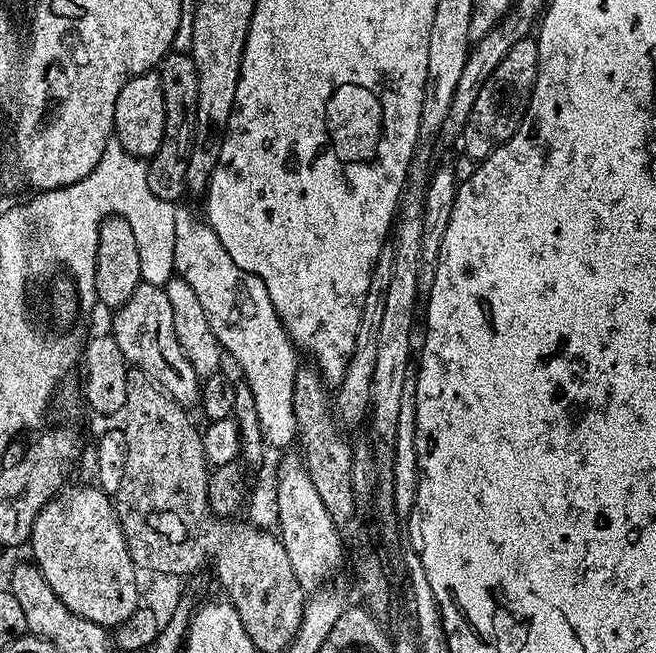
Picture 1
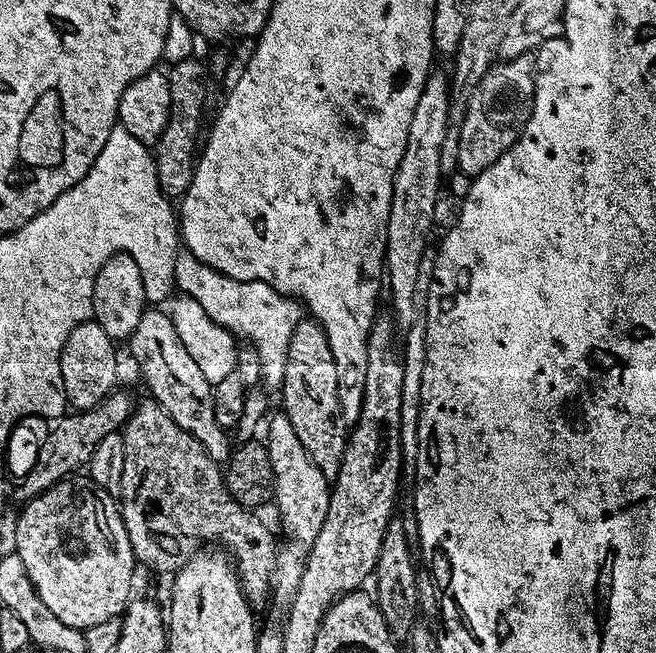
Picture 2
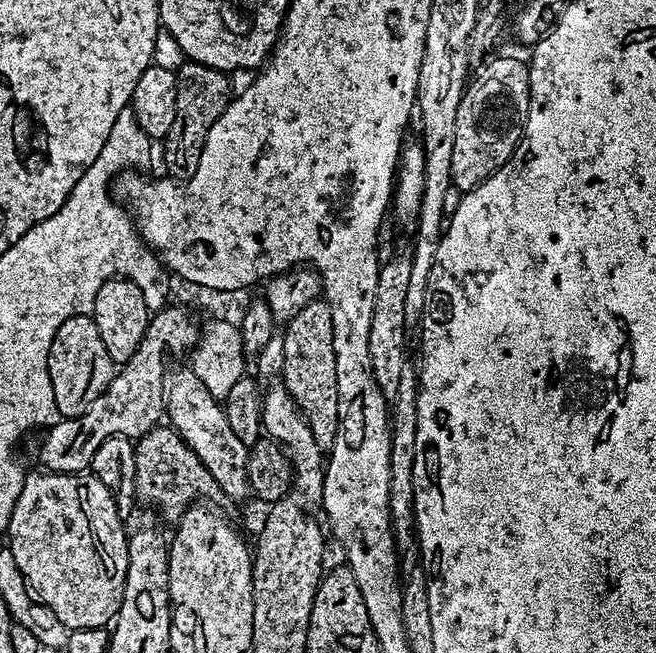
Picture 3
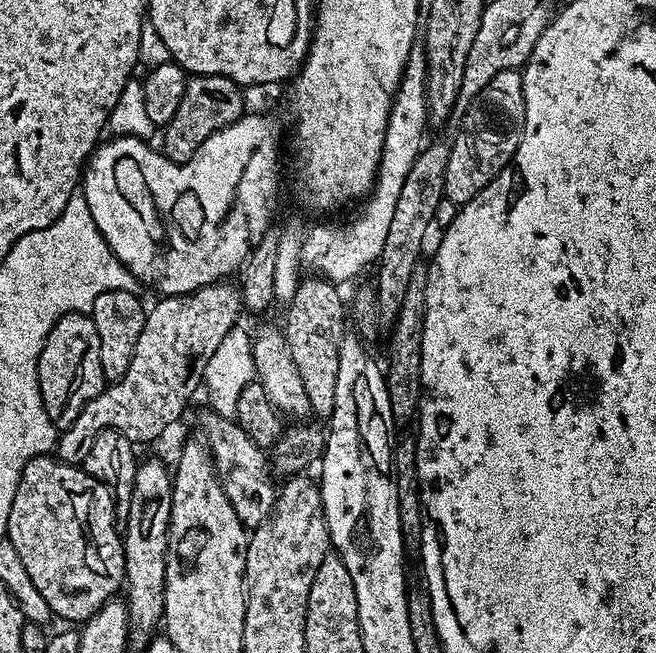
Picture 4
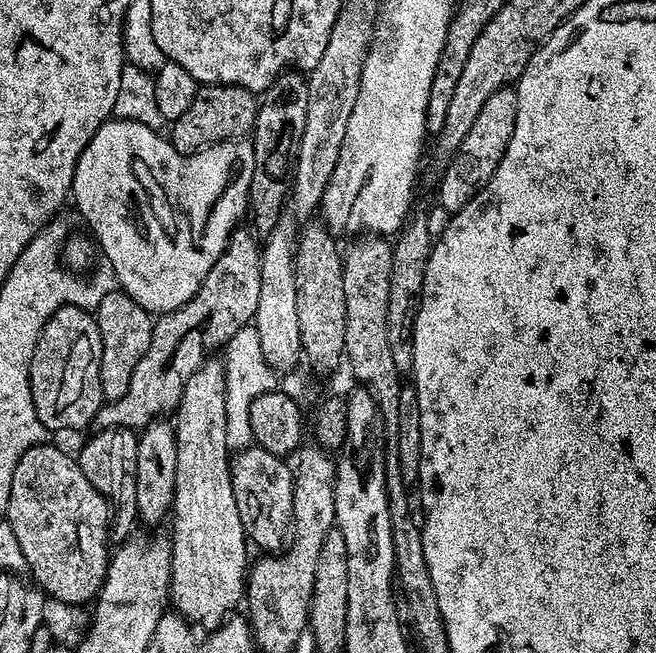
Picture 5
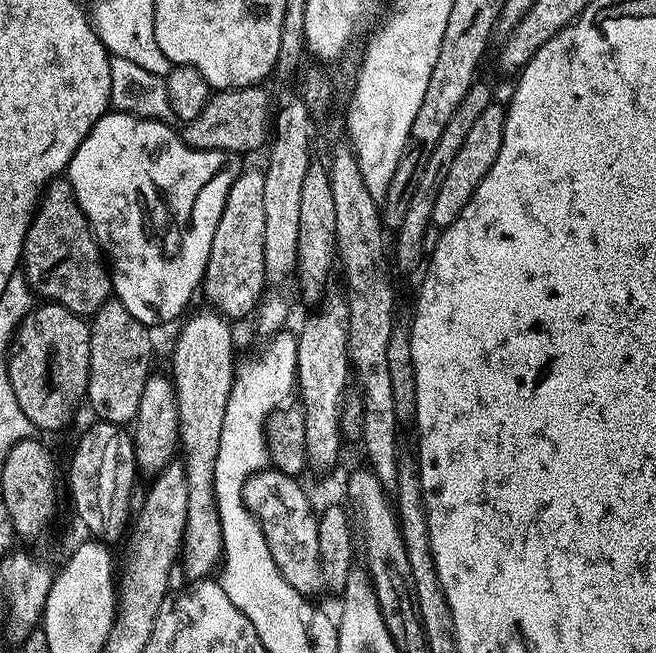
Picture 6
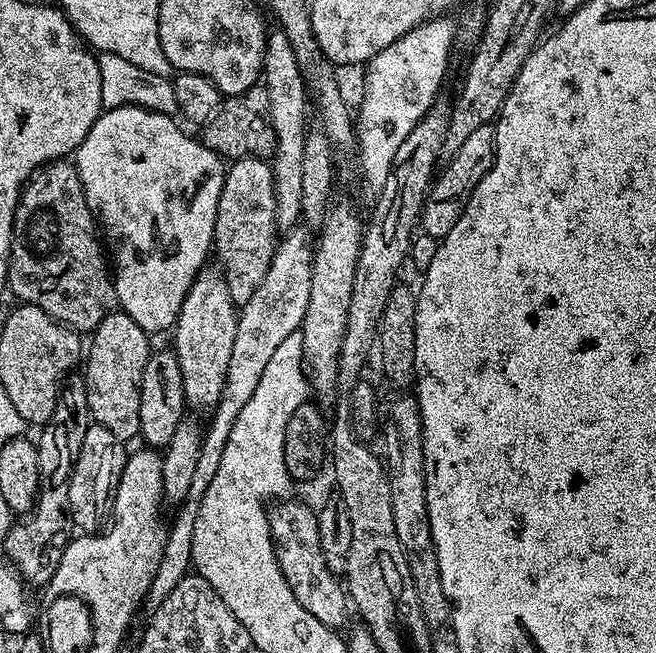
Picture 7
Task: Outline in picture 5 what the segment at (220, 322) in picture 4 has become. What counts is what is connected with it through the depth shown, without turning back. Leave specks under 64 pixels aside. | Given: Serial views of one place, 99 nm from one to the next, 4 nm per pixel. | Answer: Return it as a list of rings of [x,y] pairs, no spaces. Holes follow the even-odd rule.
[[[237,226],[232,231],[226,250],[218,262],[214,262],[210,274],[206,274],[194,298],[190,298],[190,302],[178,310],[163,313],[153,323],[150,346],[146,346],[146,354],[142,354],[142,358],[138,358],[138,366],[134,366],[130,390],[126,390],[120,400],[105,403],[96,411],[91,422],[93,429],[122,427],[143,430],[153,420],[175,413],[180,406],[184,384],[190,382],[190,374],[194,374],[194,370],[198,370],[198,366],[204,363],[211,353],[208,351],[211,348],[223,349],[231,336],[255,321],[262,248],[255,240],[257,237],[253,229],[244,227]]]

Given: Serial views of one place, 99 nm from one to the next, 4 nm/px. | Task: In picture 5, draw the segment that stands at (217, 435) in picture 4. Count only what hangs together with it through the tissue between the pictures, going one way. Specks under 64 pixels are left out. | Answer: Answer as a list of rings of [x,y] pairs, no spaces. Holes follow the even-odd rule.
[[[249,446],[239,449],[231,457],[232,485],[234,486],[234,502],[238,506],[238,518],[242,518],[244,535],[253,545],[256,544],[268,554],[276,554],[285,547],[286,537],[292,523],[292,507],[294,506],[294,472],[287,468],[281,457],[270,454],[266,450]]]

